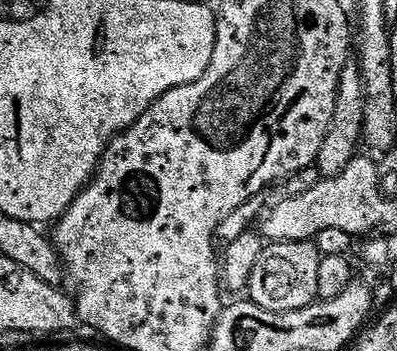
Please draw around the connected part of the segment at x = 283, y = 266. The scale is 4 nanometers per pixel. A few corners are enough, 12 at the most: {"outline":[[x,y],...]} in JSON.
{"outline":[[308,240],[262,247],[248,299],[294,312],[318,299],[321,257]]}

